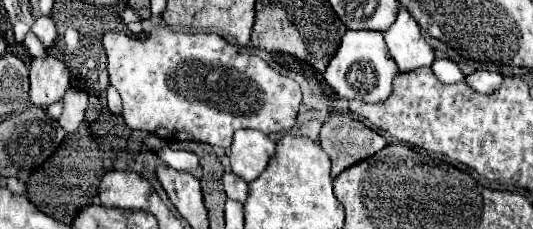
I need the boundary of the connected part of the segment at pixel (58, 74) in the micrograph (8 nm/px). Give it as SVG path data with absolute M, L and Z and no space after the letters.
M46 56L34 58L30 64L30 102L48 108L60 102L70 88L70 72L64 62Z

